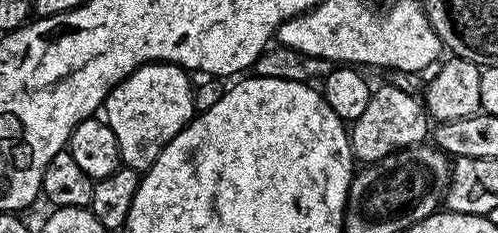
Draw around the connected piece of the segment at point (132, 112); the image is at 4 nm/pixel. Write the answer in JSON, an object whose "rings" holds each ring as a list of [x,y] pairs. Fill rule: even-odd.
{"rings":[[[151,61],[149,65],[141,65],[136,71],[129,73],[125,79],[106,96],[104,120],[112,127],[112,135],[116,135],[116,143],[120,143],[122,165],[127,169],[145,171],[156,163],[162,148],[172,140],[184,126],[193,121],[195,86],[190,83],[191,74],[180,65],[169,65],[166,61]]]}

